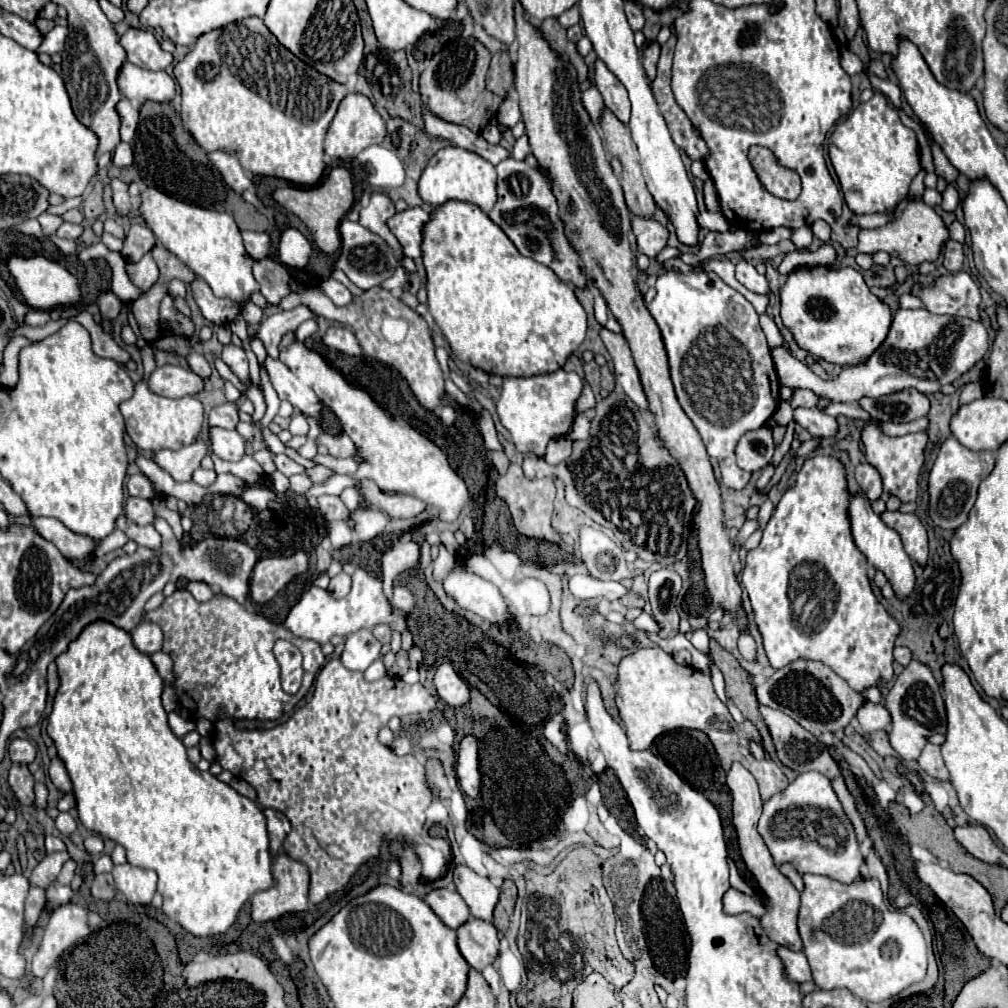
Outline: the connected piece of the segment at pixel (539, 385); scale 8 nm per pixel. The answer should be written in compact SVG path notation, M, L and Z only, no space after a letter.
M551 372L527 378L505 378L501 396L495 402L501 424L509 430L515 448L529 456L543 456L551 438L565 436L575 418L575 402L583 392L583 380L575 372Z

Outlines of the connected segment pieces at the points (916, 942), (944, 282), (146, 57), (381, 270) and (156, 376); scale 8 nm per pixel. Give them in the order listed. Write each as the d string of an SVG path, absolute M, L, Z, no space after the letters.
M803 874L803 884L799 934L813 980L821 990L847 988L865 1002L883 1002L925 978L925 938L909 914L885 904L879 880L841 884L833 878Z
M955 272L941 276L933 286L915 288L925 308L933 314L951 314L951 316L967 316L979 320L979 286L967 272Z
M129 28L121 36L121 46L127 52L127 62L145 70L165 70L173 62L173 56L161 50L157 38L149 30Z
M347 218L341 220L339 232L341 232L341 254L339 254L339 260L335 266L339 270L343 270L345 276L355 286L359 286L361 290L369 290L369 288L379 286L381 282L385 282L387 278L393 276L393 272L397 268L397 258L389 250L389 244L381 236L373 234L371 230L367 230L359 222L351 222Z
M165 364L157 368L149 376L149 388L155 394L167 396L167 398L181 398L181 396L193 396L199 394L205 386L205 380L191 370L185 370L181 366Z

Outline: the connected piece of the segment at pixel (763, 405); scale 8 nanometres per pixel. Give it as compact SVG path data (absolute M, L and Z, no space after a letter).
M669 270L657 278L655 288L657 288L657 294L649 304L649 312L655 318L657 326L661 328L677 400L683 412L695 424L697 432L701 434L707 446L707 454L719 462L723 482L729 488L741 490L745 488L751 474L745 470L739 470L739 466L735 464L737 442L741 434L761 428L773 416L779 404L779 380L777 380L771 350L759 326L755 308L745 296L741 296L737 290L727 286L713 272L679 274Z

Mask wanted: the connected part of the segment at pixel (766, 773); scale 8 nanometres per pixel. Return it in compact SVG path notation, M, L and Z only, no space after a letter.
M659 646L639 648L637 652L625 656L619 662L619 676L615 682L615 704L623 720L631 750L651 748L653 740L663 732L677 728L697 728L705 732L713 742L725 772L735 760L741 762L747 770L757 772L755 780L759 782L763 800L769 800L773 794L787 788L787 778L773 760L753 758L753 754L749 752L749 738L755 728L749 728L751 724L739 726L731 718L727 706L717 698L711 678L701 674L699 670L693 670L691 666L677 664L673 656Z

